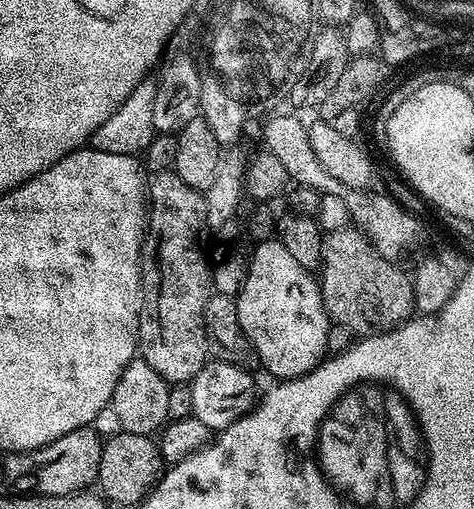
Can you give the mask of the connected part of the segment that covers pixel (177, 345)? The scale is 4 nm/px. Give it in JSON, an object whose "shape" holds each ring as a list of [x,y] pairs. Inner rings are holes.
{"shape":[[[153,179],[150,180],[148,184],[147,191],[149,194],[149,223],[150,226],[159,233],[159,247],[157,247],[157,254],[163,258],[163,267],[165,267],[165,273],[167,273],[167,285],[165,285],[165,291],[167,291],[167,297],[163,297],[161,301],[161,321],[163,321],[163,337],[165,337],[165,342],[161,344],[162,354],[151,355],[148,359],[150,365],[155,369],[155,373],[159,373],[163,378],[165,378],[166,383],[170,385],[174,384],[188,384],[198,373],[201,372],[202,368],[205,366],[209,354],[208,347],[206,345],[206,329],[205,322],[203,321],[203,309],[206,307],[206,301],[209,299],[212,288],[212,272],[209,261],[206,261],[203,249],[201,247],[201,231],[204,232],[205,219],[206,219],[206,203],[204,199],[204,194],[195,189],[191,189],[185,181],[181,183],[156,183]]]}

